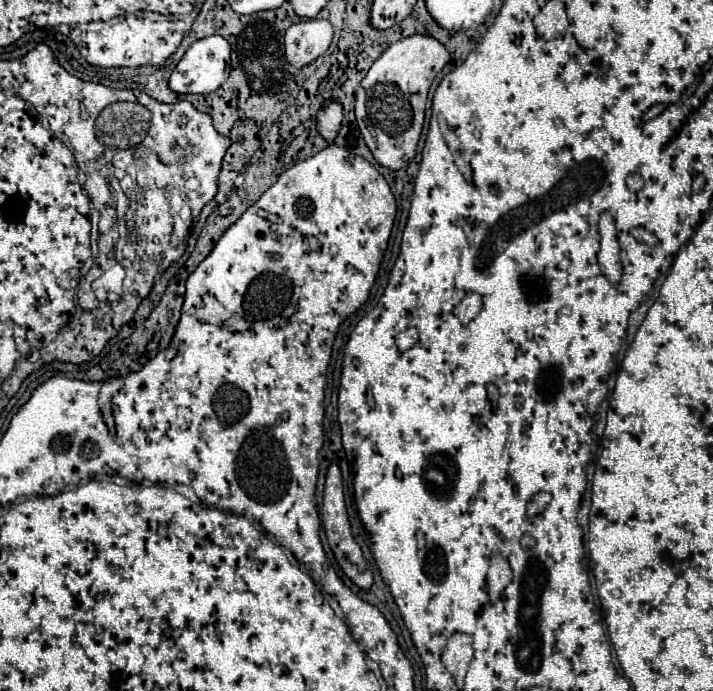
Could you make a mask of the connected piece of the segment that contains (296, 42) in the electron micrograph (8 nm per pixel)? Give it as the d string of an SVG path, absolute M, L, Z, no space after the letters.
M313 18L291 24L285 32L285 58L295 68L303 68L327 52L331 38L333 28L327 20Z

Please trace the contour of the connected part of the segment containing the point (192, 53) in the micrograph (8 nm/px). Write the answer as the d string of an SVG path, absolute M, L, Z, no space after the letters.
M207 36L201 40L195 40L191 48L185 52L177 68L173 70L169 78L169 88L177 94L209 94L215 92L229 76L229 54L231 46L223 36Z

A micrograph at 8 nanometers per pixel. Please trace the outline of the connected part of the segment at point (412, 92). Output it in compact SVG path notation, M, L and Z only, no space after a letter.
M415 34L391 44L369 68L357 90L355 114L363 140L381 166L399 170L415 158L429 88L449 60L451 54L439 40Z

